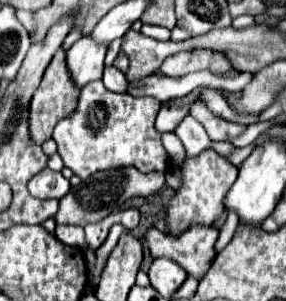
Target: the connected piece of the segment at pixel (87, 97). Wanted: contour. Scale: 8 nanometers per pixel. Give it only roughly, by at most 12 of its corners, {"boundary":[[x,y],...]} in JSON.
{"boundary":[[88,83],[54,141],[82,179],[166,171],[156,97]]}

